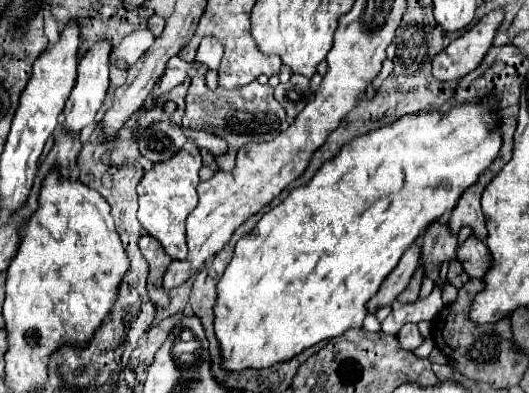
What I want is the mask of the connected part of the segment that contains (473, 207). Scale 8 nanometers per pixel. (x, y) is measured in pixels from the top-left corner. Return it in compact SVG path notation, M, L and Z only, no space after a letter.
M487 168L479 176L475 186L471 186L463 192L455 210L449 214L447 226L449 226L451 232L459 232L463 226L469 226L473 230L475 238L485 240L485 218L483 218L483 212L481 212L481 192L493 180L493 176L495 176L495 170Z

